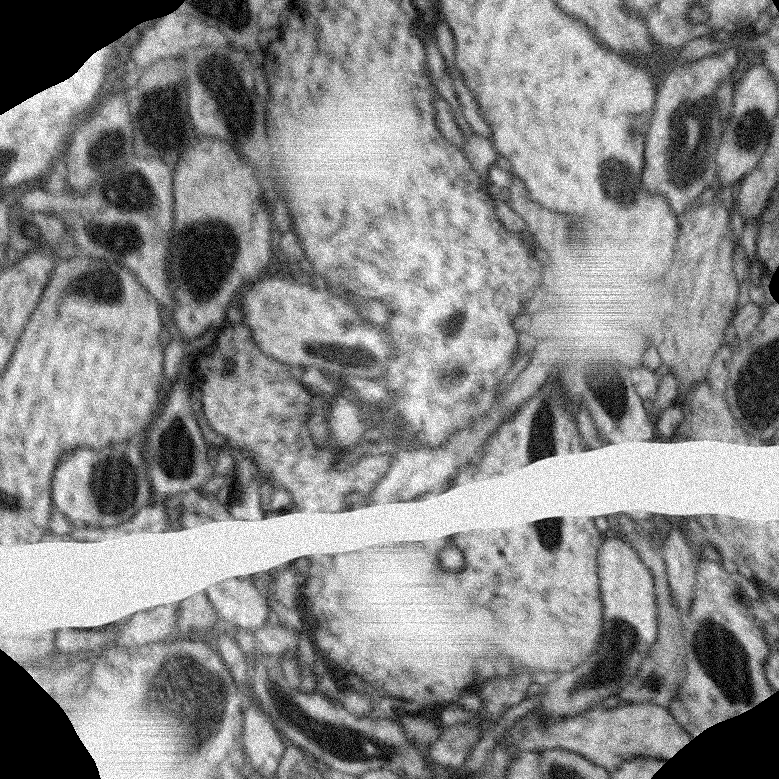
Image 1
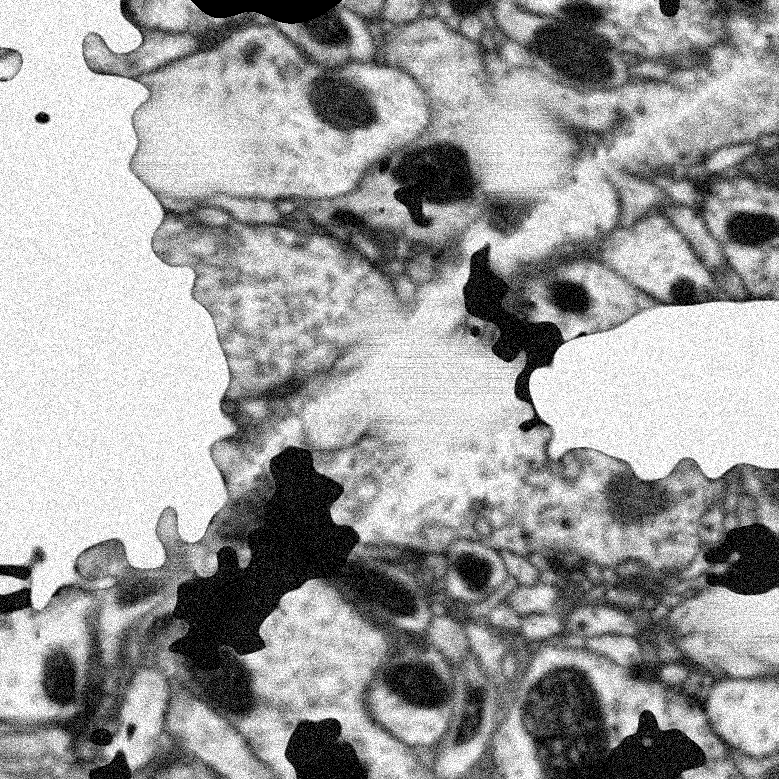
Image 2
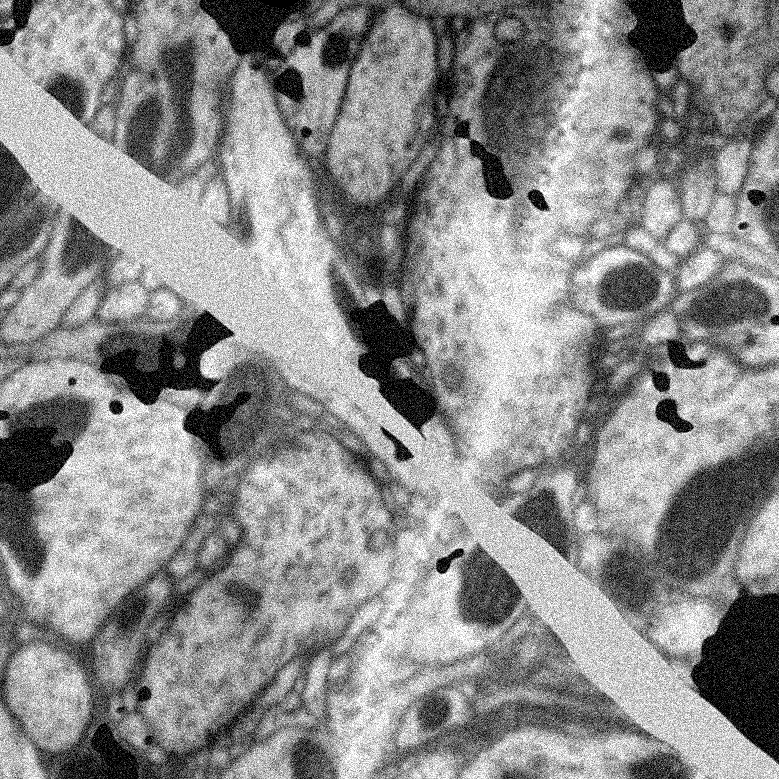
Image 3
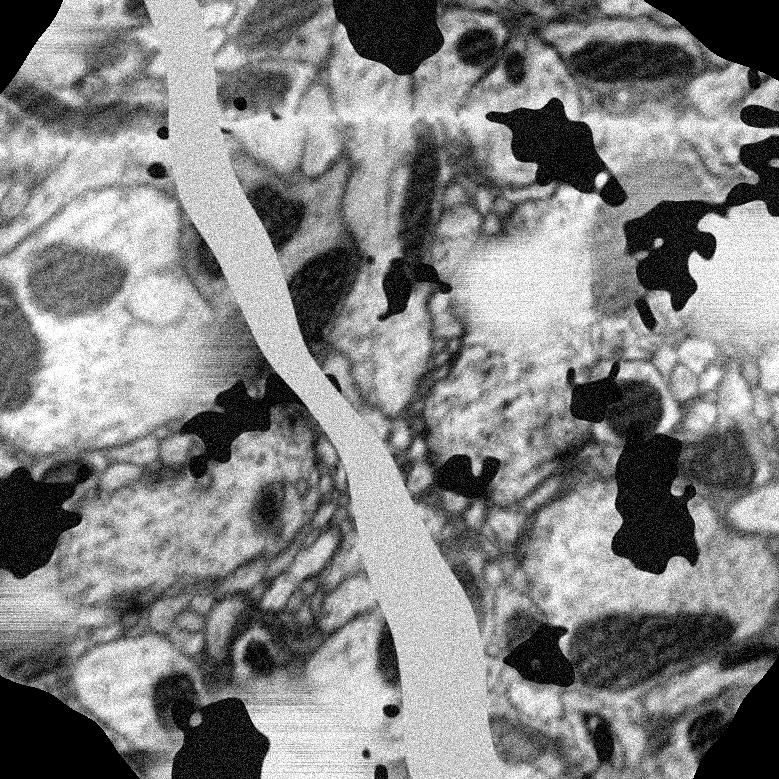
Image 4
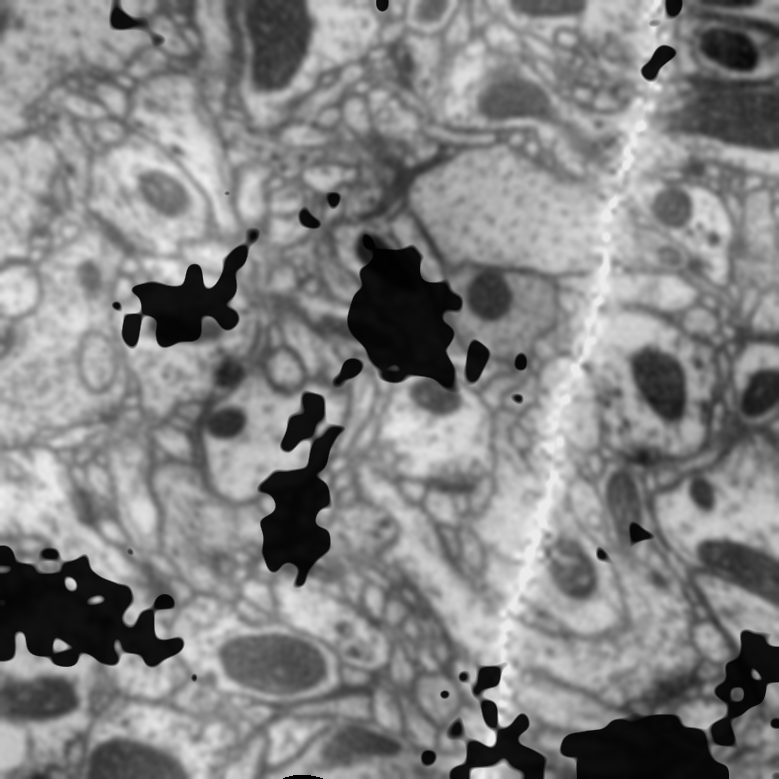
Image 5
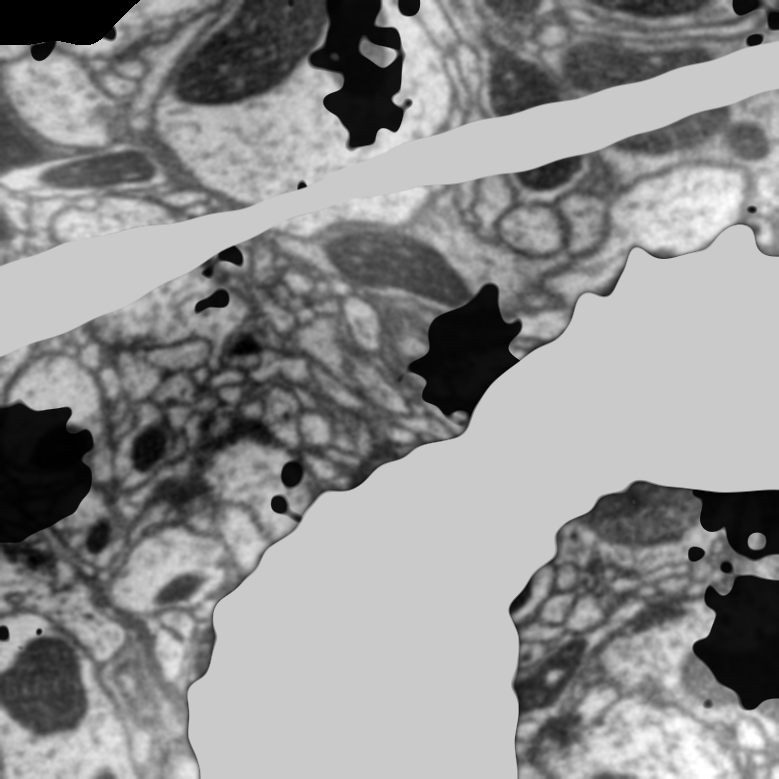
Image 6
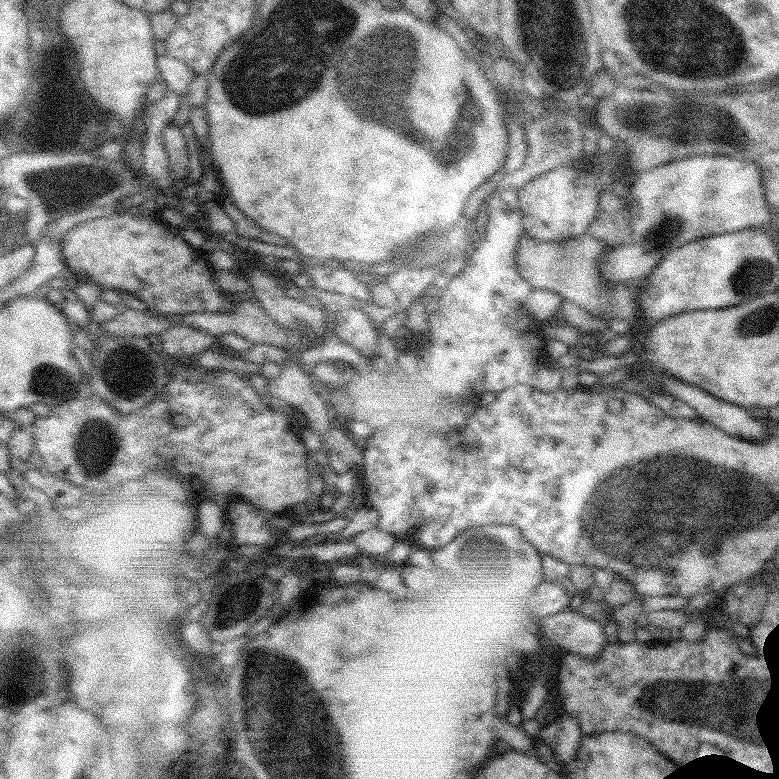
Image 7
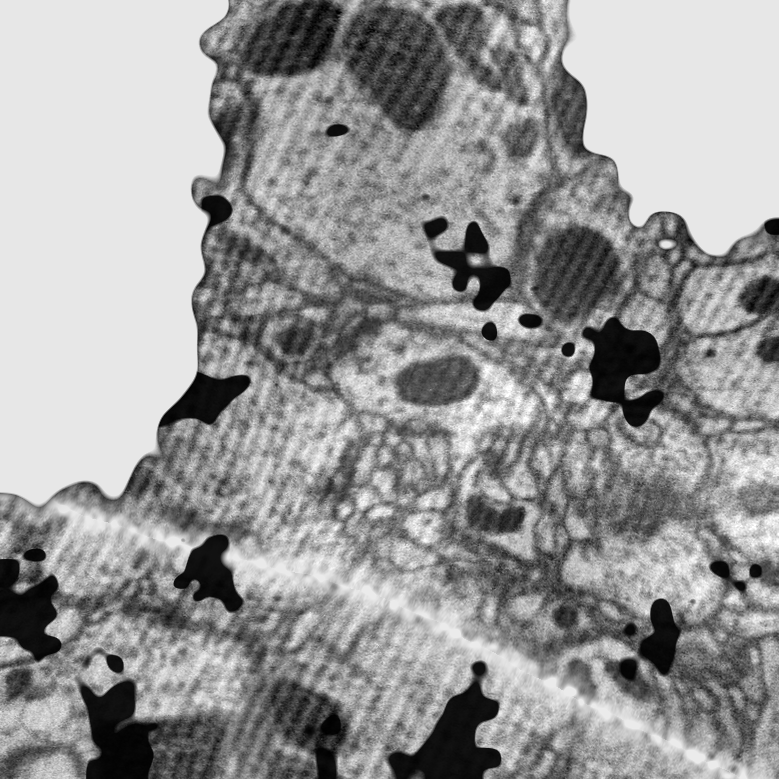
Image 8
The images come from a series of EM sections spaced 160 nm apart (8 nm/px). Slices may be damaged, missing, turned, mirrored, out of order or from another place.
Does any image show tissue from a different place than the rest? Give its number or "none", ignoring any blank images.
5

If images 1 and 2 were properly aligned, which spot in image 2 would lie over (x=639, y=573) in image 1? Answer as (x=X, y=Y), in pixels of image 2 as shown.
(x=637, y=236)

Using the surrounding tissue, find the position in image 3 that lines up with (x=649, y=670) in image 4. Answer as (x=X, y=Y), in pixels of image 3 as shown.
(x=761, y=494)

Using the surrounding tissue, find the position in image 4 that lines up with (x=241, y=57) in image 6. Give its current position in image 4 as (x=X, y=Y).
(x=9, y=358)

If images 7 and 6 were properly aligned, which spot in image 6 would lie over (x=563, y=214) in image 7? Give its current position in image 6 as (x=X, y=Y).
(x=558, y=246)

